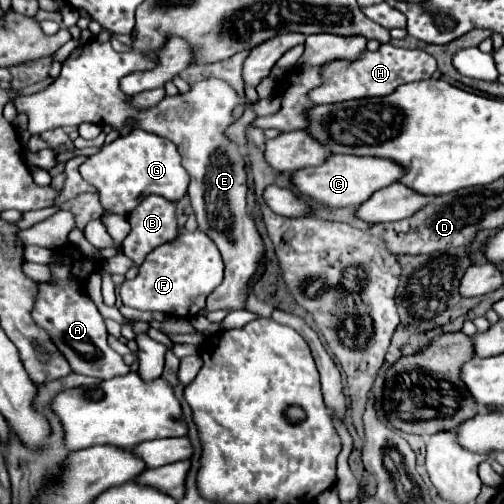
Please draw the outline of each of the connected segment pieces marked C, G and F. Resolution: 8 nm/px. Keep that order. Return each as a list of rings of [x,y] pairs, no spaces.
[[[334,154],[320,166],[298,170],[292,176],[292,182],[294,182],[296,192],[302,198],[306,198],[314,204],[324,204],[328,208],[344,208],[344,206],[364,204],[376,190],[396,184],[404,174],[406,174],[406,170],[388,158]]]
[[[134,130],[124,138],[116,138],[98,154],[88,156],[80,166],[80,174],[98,190],[102,208],[112,214],[130,214],[142,202],[142,198],[150,194],[178,202],[188,192],[190,182],[188,172],[180,164],[178,148],[170,140],[144,130]]]
[[[202,230],[184,232],[146,256],[138,276],[134,280],[124,280],[120,288],[120,298],[126,306],[136,310],[192,318],[206,306],[206,298],[222,282],[222,272],[224,264],[216,244]]]

